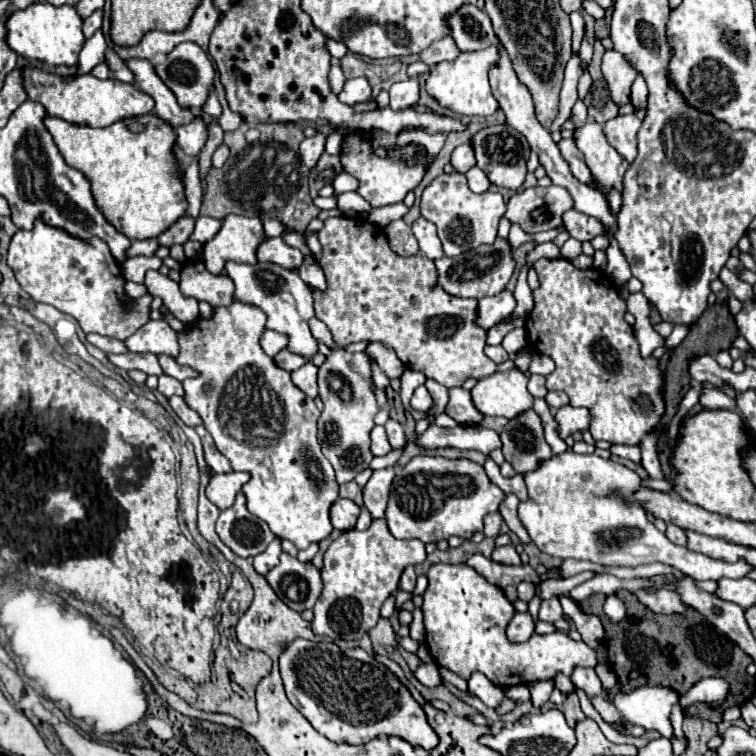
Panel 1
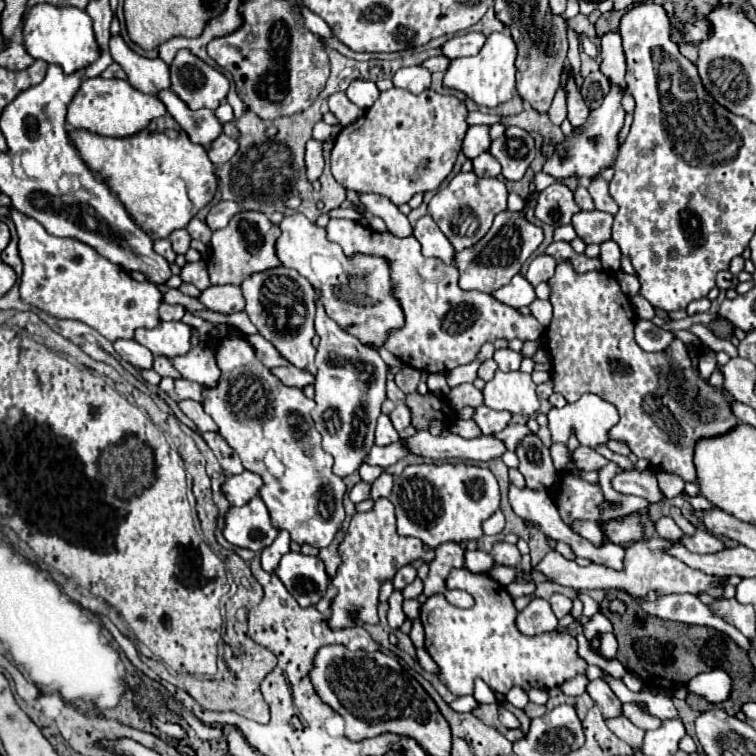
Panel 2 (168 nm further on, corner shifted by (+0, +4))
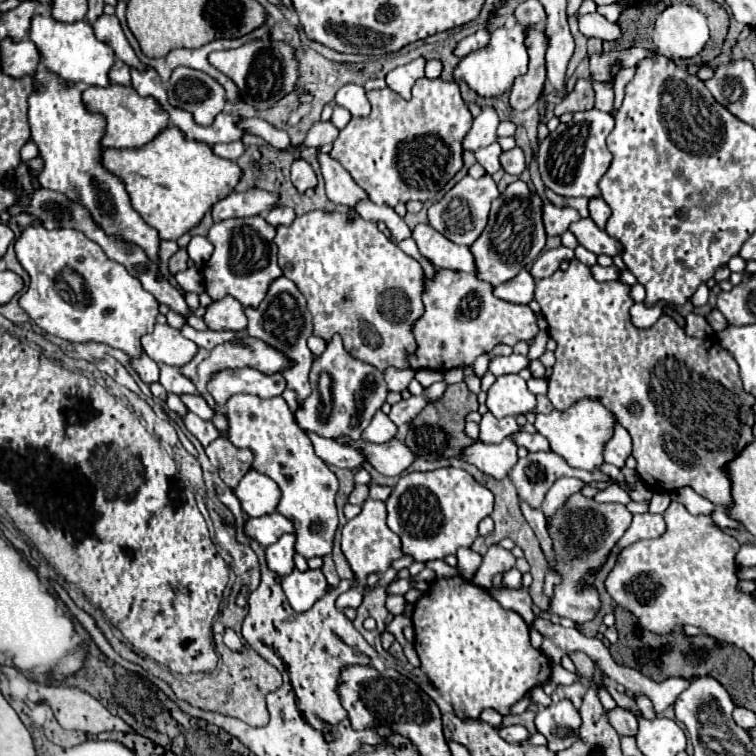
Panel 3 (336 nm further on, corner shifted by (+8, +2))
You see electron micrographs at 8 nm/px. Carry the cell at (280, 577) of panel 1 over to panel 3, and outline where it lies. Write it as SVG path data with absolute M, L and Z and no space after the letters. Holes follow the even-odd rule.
M293 568L291 574L283 576L285 596L295 612L305 612L319 600L327 590L327 580L321 570L305 570L299 572Z

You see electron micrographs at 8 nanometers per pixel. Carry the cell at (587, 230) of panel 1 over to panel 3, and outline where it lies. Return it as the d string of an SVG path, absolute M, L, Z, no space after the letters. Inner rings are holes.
M581 218L579 222L573 222L569 230L575 234L581 246L591 250L593 254L609 254L615 256L621 252L621 244L615 242L603 228L599 228L591 218Z

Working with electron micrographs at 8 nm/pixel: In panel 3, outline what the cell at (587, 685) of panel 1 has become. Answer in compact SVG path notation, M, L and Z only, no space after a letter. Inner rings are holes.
M617 706L617 708L613 708L613 710L607 710L605 714L607 714L609 724L611 724L619 734L635 736L635 732L637 732L637 720L635 720L635 716L633 716L629 710Z

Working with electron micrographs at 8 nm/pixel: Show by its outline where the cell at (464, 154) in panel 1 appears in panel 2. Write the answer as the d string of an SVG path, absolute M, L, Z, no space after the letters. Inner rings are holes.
M481 124L481 126L471 126L467 130L467 136L463 140L463 152L467 158L475 158L481 152L485 152L491 146L491 138L489 138L489 126Z

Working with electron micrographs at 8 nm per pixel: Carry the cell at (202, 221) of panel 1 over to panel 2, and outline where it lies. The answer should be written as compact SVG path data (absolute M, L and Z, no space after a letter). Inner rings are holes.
M221 200L219 204L215 204L211 210L209 210L209 216L207 216L207 226L211 230L219 230L219 228L225 228L227 222L231 220L231 216L235 216L237 212L241 212L241 204L239 202L231 202L231 200Z

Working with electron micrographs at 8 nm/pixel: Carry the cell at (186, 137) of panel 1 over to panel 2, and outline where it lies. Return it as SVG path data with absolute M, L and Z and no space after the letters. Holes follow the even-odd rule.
M161 90L157 98L165 104L167 112L179 122L179 126L193 142L209 148L209 144L223 134L223 124L217 120L213 110L203 108L195 112L187 108L187 104L183 104L183 100L179 100L179 96L175 96L175 92L171 90Z

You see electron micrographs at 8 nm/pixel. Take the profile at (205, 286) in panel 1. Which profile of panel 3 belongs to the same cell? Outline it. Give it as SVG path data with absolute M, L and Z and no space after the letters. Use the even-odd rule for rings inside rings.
M221 298L209 304L203 320L211 330L243 330L247 326L243 306L235 302L235 298Z

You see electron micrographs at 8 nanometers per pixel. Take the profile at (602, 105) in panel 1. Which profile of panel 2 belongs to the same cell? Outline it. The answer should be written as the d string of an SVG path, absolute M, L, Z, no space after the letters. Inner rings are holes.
M593 72L591 76L587 76L583 80L583 88L581 88L581 94L583 94L583 100L585 104L595 110L603 98L605 98L605 88L607 88L607 78L601 74L601 72Z

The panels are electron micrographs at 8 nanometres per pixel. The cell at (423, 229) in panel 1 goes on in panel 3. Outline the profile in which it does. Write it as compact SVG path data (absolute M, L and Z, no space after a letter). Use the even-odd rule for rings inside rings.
M417 224L413 230L413 240L419 246L419 252L435 266L461 270L461 272L475 272L473 254L469 246L457 246L445 236L441 236L429 224Z

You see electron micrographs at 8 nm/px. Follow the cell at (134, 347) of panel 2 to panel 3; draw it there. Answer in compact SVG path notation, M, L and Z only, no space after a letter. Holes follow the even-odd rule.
M141 354L139 358L131 358L131 366L145 384L159 380L159 366L147 354Z

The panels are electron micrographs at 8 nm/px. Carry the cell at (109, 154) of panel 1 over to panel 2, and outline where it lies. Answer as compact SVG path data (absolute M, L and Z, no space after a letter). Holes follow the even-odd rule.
M169 114L153 120L139 136L107 138L93 132L69 130L69 140L79 150L83 162L107 182L131 218L153 240L169 238L173 230L185 228L217 192L219 178L207 150L201 144L193 144Z

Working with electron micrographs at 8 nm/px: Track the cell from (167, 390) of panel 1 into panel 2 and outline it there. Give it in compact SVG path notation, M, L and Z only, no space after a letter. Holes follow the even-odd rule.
M177 378L175 380L175 394L181 398L181 400L197 400L197 402L203 402L205 396L203 396L203 388L191 380L185 380L185 378Z

